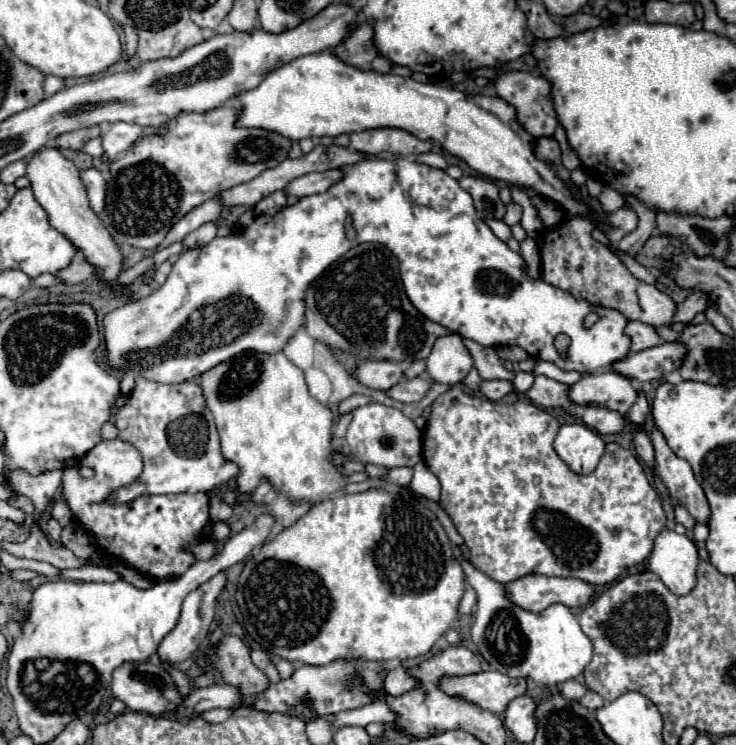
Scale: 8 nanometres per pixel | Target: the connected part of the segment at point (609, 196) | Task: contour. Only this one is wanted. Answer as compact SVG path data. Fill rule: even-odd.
M605 187L603 193L599 195L599 203L601 203L601 209L605 215L617 211L623 205L623 201L625 201L623 195L619 195L615 189L609 189L609 187Z

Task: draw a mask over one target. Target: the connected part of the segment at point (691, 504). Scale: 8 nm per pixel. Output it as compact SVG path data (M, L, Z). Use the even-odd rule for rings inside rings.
M653 429L651 443L655 449L655 469L665 483L669 495L675 501L681 501L681 505L697 519L697 523L709 521L709 503L705 501L705 493L701 485L697 483L691 465L673 455L663 433L659 429ZM673 455L673 457L671 457Z

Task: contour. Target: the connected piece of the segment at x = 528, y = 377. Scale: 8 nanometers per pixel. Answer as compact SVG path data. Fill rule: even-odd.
M517 371L517 375L515 375L515 379L513 379L513 385L515 385L515 389L519 391L519 393L525 393L525 391L529 391L531 389L531 385L533 385L533 373L523 373L523 371Z

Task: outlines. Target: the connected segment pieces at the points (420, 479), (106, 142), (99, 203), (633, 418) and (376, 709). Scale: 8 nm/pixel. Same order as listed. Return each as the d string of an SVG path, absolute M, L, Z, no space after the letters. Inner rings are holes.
M421 463L421 465L415 465L415 475L413 475L413 481L411 481L411 489L431 501L439 501L439 481L437 477L433 477L433 473L429 473L427 465Z
M115 123L105 135L103 135L103 149L105 153L101 155L101 161L113 161L117 159L121 153L125 153L125 149L129 149L129 145L133 145L137 141L141 127L133 125L133 123Z
M85 169L81 171L81 181L87 189L89 207L99 215L101 209L105 209L105 179L97 169Z
M641 393L641 397L635 401L635 405L627 411L627 419L629 419L629 423L643 427L647 413L649 413L649 405L647 405L647 399L645 399L645 393Z
M375 701L373 705L365 705L361 709L351 709L351 711L341 711L333 715L331 729L341 729L347 725L367 727L369 723L393 723L393 713L389 713L389 707L383 701Z

